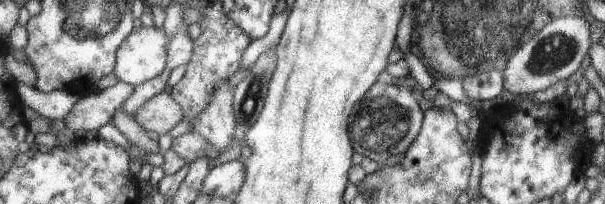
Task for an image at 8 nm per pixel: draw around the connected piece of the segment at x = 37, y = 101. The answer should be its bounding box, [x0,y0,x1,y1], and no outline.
[17,83,83,121]

